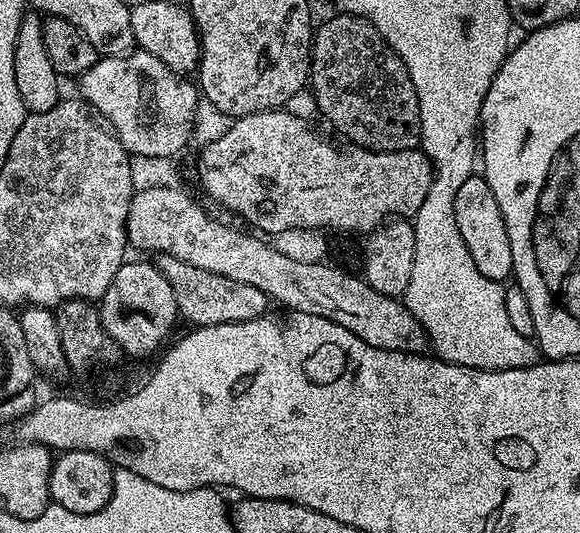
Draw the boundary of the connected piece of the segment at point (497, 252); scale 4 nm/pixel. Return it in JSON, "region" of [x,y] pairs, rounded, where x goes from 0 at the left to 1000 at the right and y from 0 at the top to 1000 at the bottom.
{"region":[[[814,330],[795,345],[788,375],[781,375],[781,405],[788,405],[795,450],[802,450],[802,465],[809,465],[816,495],[822,495],[822,510],[852,529],[872,531],[884,514],[884,465],[878,465],[878,435],[864,390],[857,390],[857,368],[850,368],[850,353],[843,353],[834,334]]]}

